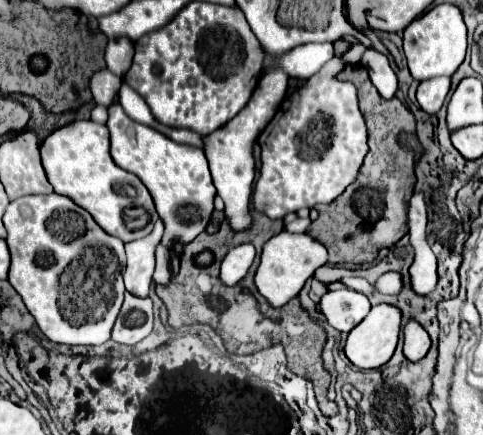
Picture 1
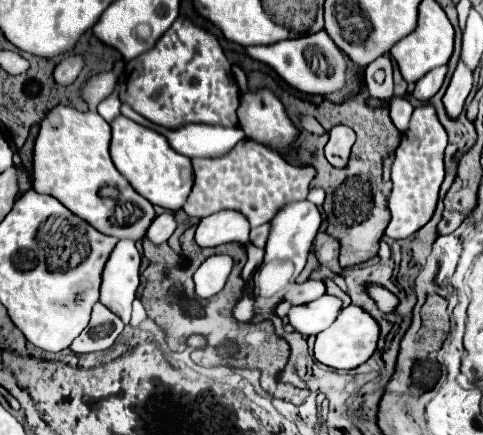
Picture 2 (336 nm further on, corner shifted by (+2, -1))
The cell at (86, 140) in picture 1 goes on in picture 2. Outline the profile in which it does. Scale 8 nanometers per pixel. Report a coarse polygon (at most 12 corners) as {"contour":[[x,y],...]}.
{"contour":[[55,106],[35,192],[101,234],[139,240],[155,208],[117,172],[97,112]]}

